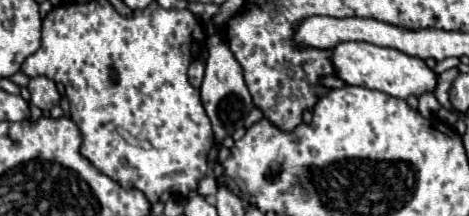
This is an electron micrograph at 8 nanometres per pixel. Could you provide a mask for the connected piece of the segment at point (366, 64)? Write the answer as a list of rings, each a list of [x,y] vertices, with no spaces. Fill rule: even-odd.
[[[340,43],[338,47],[332,49],[332,63],[336,69],[336,75],[348,83],[348,85],[360,85],[366,89],[376,89],[386,95],[398,97],[398,99],[408,99],[410,95],[420,97],[422,93],[434,93],[438,75],[418,57],[406,55],[398,49],[390,47],[378,47],[372,43]]]

